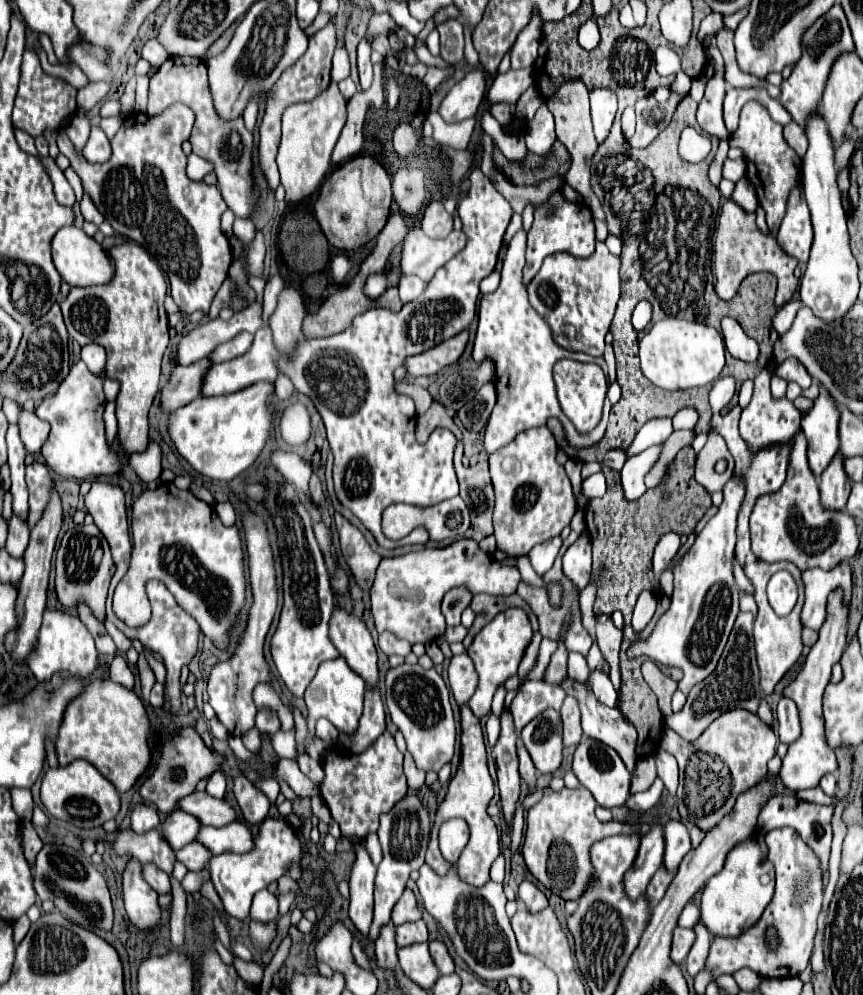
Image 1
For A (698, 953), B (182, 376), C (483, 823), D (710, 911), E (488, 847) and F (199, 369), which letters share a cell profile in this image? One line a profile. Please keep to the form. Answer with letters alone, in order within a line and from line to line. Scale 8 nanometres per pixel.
A
B F
C E
D

